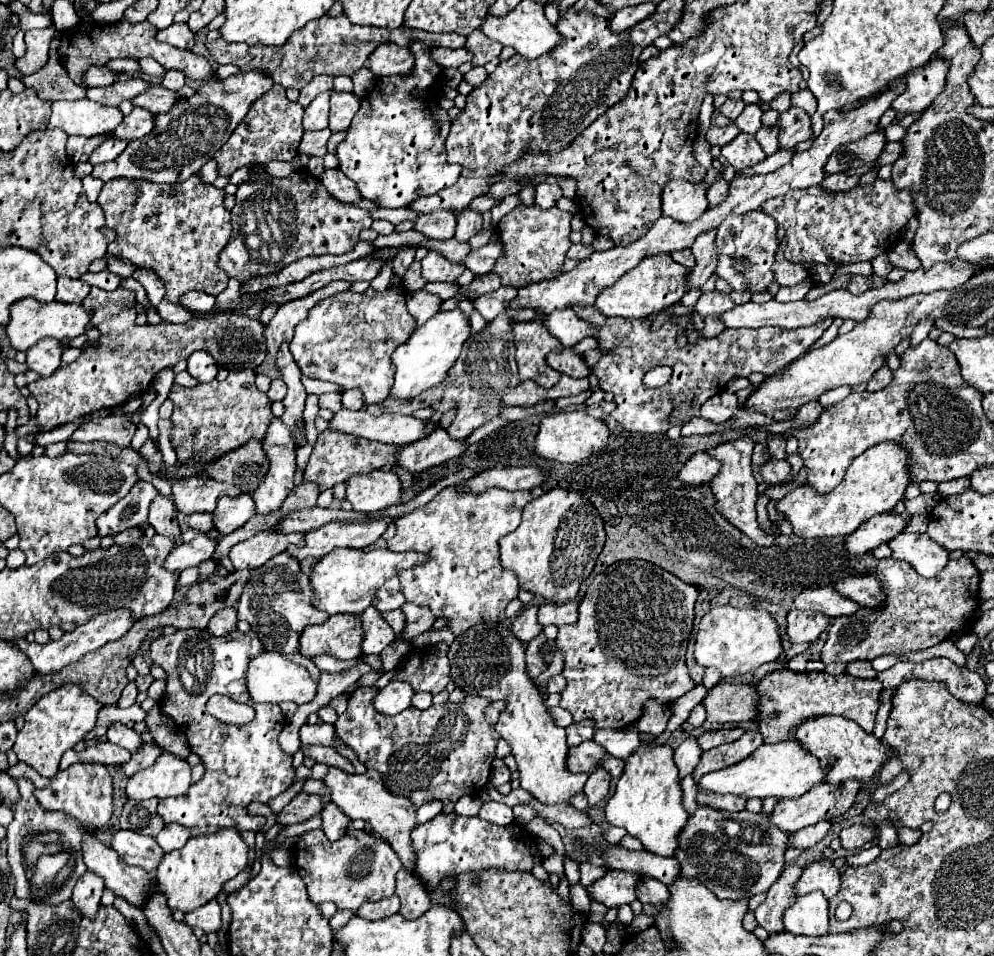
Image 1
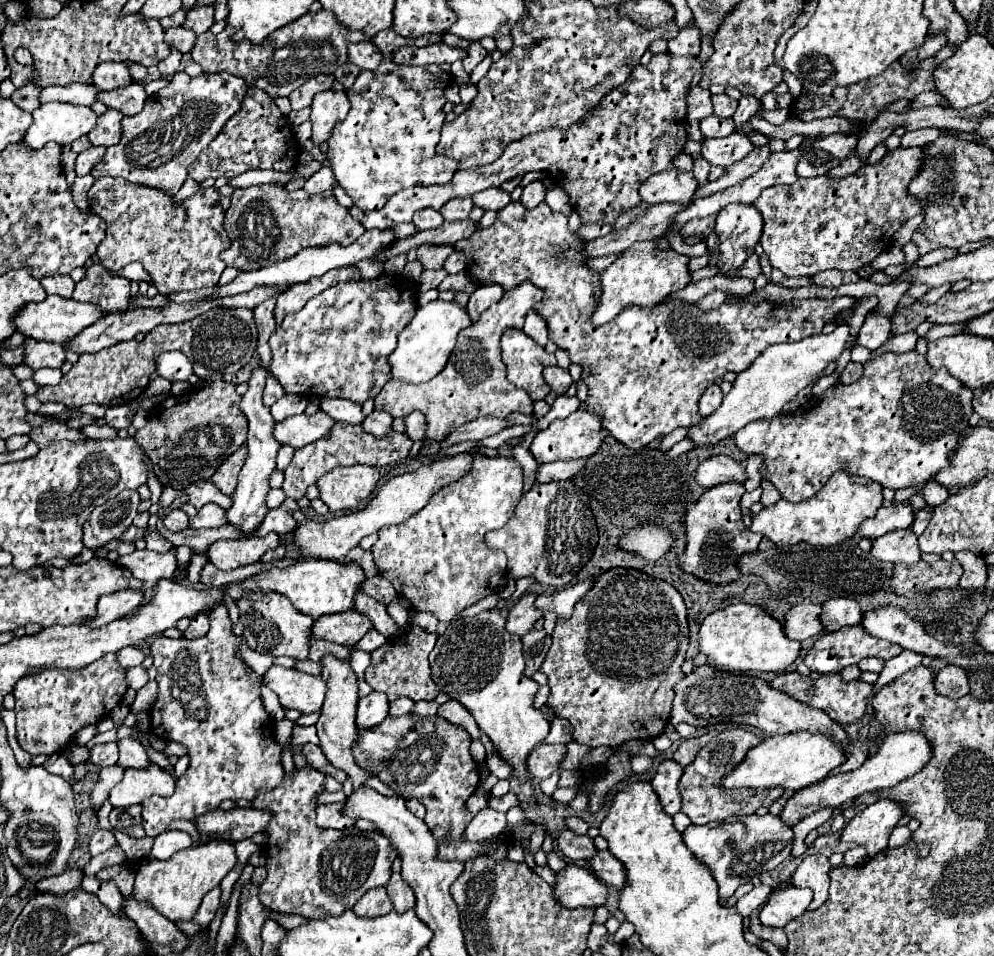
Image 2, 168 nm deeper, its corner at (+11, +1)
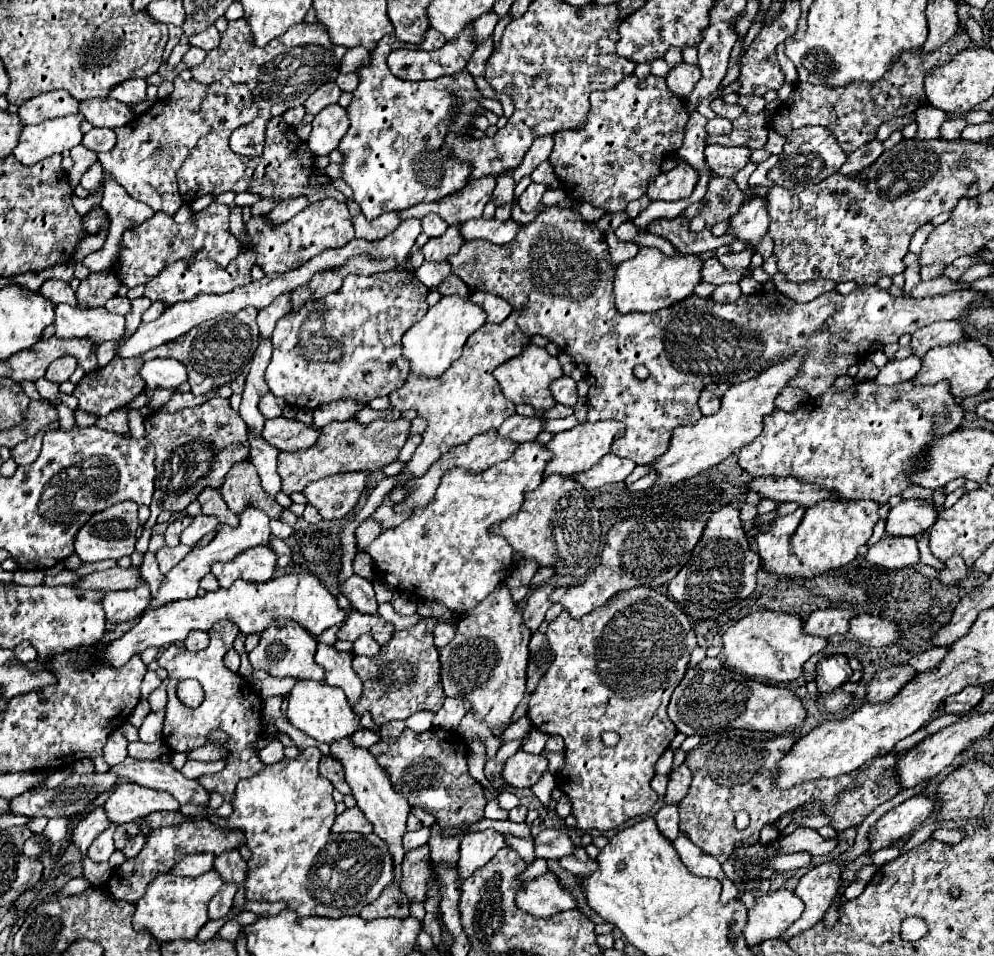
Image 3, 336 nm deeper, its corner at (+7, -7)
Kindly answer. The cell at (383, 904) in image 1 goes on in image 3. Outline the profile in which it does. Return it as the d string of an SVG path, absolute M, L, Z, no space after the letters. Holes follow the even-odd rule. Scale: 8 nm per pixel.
M393 883L393 885L385 887L385 893L381 893L381 897L377 901L365 905L365 909L361 909L359 915L367 921L379 919L379 917L405 919L405 917L409 917L409 899L401 891L401 887L397 883Z

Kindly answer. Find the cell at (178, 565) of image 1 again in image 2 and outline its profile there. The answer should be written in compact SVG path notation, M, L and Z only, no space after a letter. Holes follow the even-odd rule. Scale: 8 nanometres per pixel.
M177 547L169 549L167 553L157 551L133 551L131 555L119 557L119 565L127 567L137 579L147 581L147 585L155 585L161 579L171 579L177 571Z

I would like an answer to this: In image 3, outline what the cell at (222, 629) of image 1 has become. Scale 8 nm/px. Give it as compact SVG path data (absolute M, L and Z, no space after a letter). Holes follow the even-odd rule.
M193 631L185 639L185 647L189 651L199 651L199 649L205 649L207 645L209 645L209 635L205 631Z

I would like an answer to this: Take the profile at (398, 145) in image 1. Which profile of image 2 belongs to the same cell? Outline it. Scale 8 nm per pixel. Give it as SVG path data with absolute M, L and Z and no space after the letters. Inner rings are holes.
M393 27L377 33L371 41L381 49L381 53L385 55L385 61L375 71L361 71L361 75L353 83L353 89L347 91L347 97L351 101L351 111L347 113L343 123L335 125L333 135L327 141L329 143L327 159L331 163L333 175L339 181L339 185L343 187L343 191L353 199L353 203L361 211L381 209L397 191L413 187L413 185L449 183L457 171L457 161L435 153L435 147L439 141L439 131L445 121L443 89L449 87L453 81L449 65L423 65L423 67L397 65L393 61L395 51L399 51L405 45L419 47L419 45L423 45L423 41L405 39L405 37L397 35L393 31Z

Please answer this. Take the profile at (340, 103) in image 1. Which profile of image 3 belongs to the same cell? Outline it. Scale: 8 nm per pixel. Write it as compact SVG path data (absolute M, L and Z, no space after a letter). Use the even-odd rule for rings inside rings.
M329 105L315 115L311 125L313 131L307 139L309 149L313 149L315 155L329 155L333 149L337 149L339 141L349 129L349 117L343 107Z

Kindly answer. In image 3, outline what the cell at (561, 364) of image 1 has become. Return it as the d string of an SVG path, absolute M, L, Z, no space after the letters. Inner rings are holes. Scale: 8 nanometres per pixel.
M561 377L553 383L551 387L551 393L555 397L557 403L563 403L563 405L569 405L573 407L577 403L577 387L575 387L575 381L571 377Z

